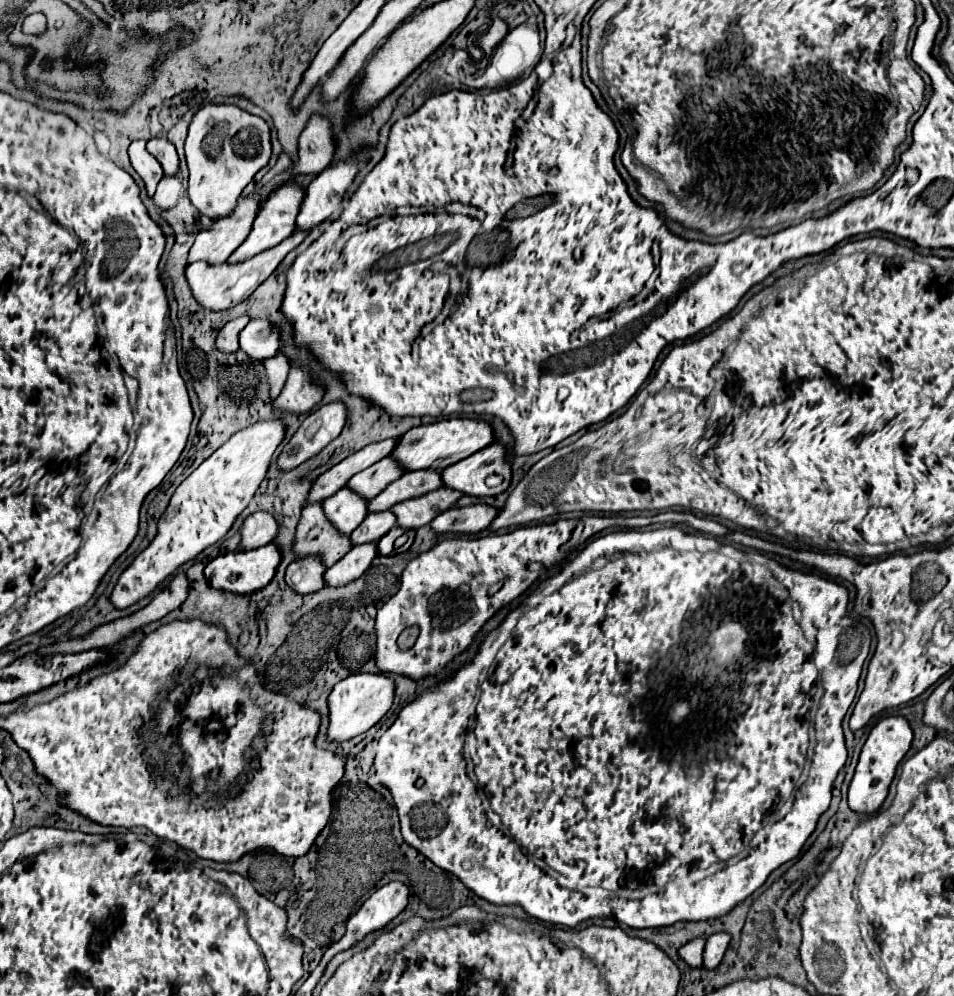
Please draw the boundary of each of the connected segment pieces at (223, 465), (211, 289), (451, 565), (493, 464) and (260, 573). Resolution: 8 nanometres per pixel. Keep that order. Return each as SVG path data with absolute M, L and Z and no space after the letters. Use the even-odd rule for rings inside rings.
M261 420L235 432L179 484L169 508L159 520L159 532L155 540L121 574L111 594L115 608L127 608L149 596L181 564L193 560L201 550L215 544L229 532L235 518L247 508L261 480L265 478L271 458L285 438L285 430L287 426L283 420Z
M295 230L289 238L285 238L283 242L279 242L277 246L269 248L269 250L263 250L259 254L255 254L253 258L247 258L243 262L235 262L235 264L229 264L229 262L223 262L223 264L207 264L207 262L193 262L187 266L187 280L189 280L189 286L197 298L197 302L207 308L207 310L227 310L227 308L233 308L237 306L239 302L247 300L253 290L263 284L273 272L275 268L281 264L281 260L293 250L297 248L305 236L309 232L307 230Z
M661 512L655 516L583 516L579 520L557 520L553 524L523 526L507 534L491 533L483 538L441 540L431 550L413 558L401 574L401 586L377 612L377 666L381 672L395 672L419 680L435 674L457 654L461 654L481 626L505 604L525 592L545 570L529 570L529 564L551 566L557 562L559 548L569 540L577 522L583 522L585 538L605 528L643 528L649 524L689 524L711 536L725 536L727 528L711 518L700 518L691 512ZM407 626L419 626L421 634L411 650L397 646L399 634Z
M495 442L487 448L471 454L465 460L447 466L443 470L443 482L447 488L461 490L463 494L479 496L479 498L497 496L497 494L505 492L511 482L511 462L505 456L505 446ZM495 472L503 474L505 482L501 486L489 488L485 484L485 478Z
M267 544L267 546L255 548L255 550L241 550L239 548L239 550L233 550L223 556L213 558L205 568L205 576L211 576L211 584L215 588L235 592L235 594L247 594L247 592L251 594L271 582L279 562L281 562L281 552L279 552L277 544Z

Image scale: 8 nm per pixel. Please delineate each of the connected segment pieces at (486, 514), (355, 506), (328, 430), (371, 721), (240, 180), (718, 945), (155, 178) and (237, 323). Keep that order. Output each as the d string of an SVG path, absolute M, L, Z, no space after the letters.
M473 504L465 508L449 508L441 512L433 522L431 528L435 532L449 532L449 534L475 534L489 528L491 520L495 520L499 508L489 504Z
M345 486L339 492L335 492L335 496L327 498L323 508L327 518L331 520L331 524L335 524L337 530L341 530L343 534L351 534L369 514L367 504L369 504L367 498L359 496L357 492Z
M331 402L315 412L299 426L295 436L283 446L277 460L279 468L291 470L321 452L331 440L335 440L347 422L347 406L343 402Z
M351 674L335 684L329 696L329 740L349 740L375 726L391 708L395 696L395 682L385 674Z
M209 104L199 108L185 140L185 160L189 168L187 192L191 204L209 218L231 214L243 188L263 166L267 166L269 158L271 128L263 118L253 116L235 104Z
M717 932L717 934L709 936L707 946L705 946L705 954L703 954L703 966L715 968L721 962L725 950L729 948L729 942L731 942L729 932Z
M145 140L131 142L131 146L129 146L129 160L131 160L131 166L135 168L135 172L137 172L137 174L141 176L141 180L145 182L147 194L153 196L159 180L163 178L163 168L161 168L159 162L145 150Z
M239 316L223 326L217 336L217 348L223 352L237 352L239 350L239 332L249 324L249 316Z

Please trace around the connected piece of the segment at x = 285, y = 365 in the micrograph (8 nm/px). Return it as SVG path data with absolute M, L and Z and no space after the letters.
M279 352L277 356L265 360L265 370L267 370L267 378L269 378L273 398L279 396L279 390L283 390L289 368L291 368L291 360L283 352Z

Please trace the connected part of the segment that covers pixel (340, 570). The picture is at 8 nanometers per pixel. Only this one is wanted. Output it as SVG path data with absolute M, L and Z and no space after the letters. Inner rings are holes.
M377 542L353 546L335 566L327 568L325 582L327 586L345 586L359 578L377 556Z

